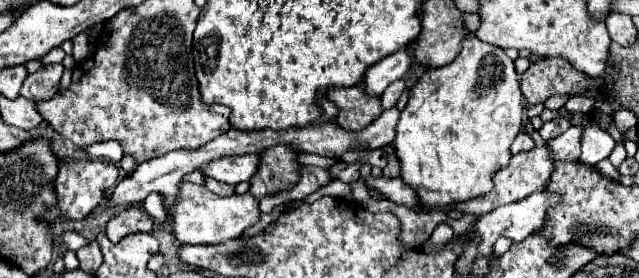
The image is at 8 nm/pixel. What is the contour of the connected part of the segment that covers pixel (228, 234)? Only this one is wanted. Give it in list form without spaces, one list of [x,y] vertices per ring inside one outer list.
[[[181,182],[177,200],[171,206],[167,206],[163,200],[163,208],[167,212],[167,220],[171,222],[171,232],[175,240],[183,244],[227,242],[241,236],[249,226],[259,220],[259,200],[249,192],[221,198],[217,194],[211,194],[205,186],[197,186],[191,182]]]

